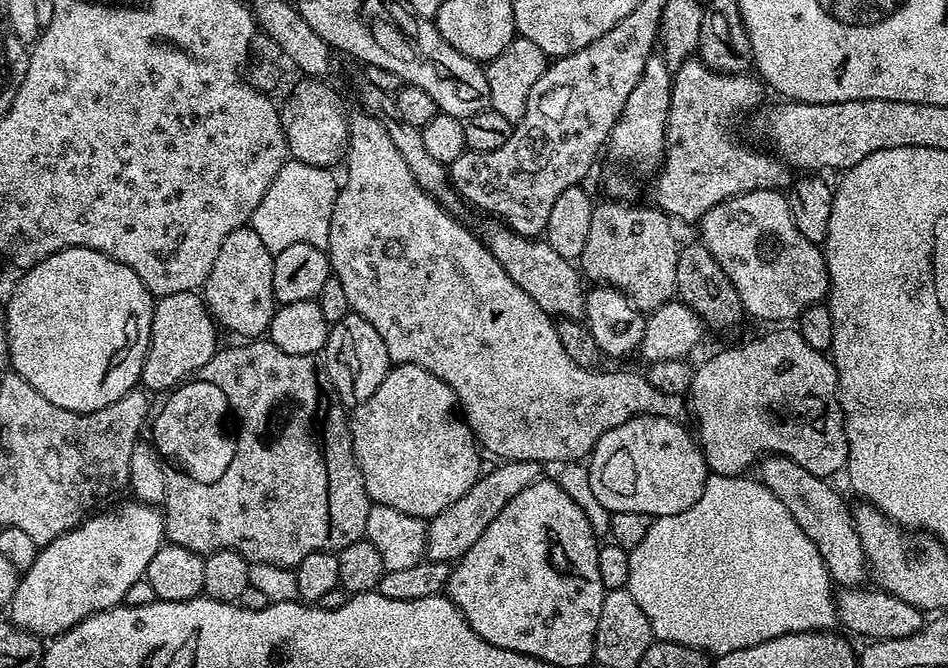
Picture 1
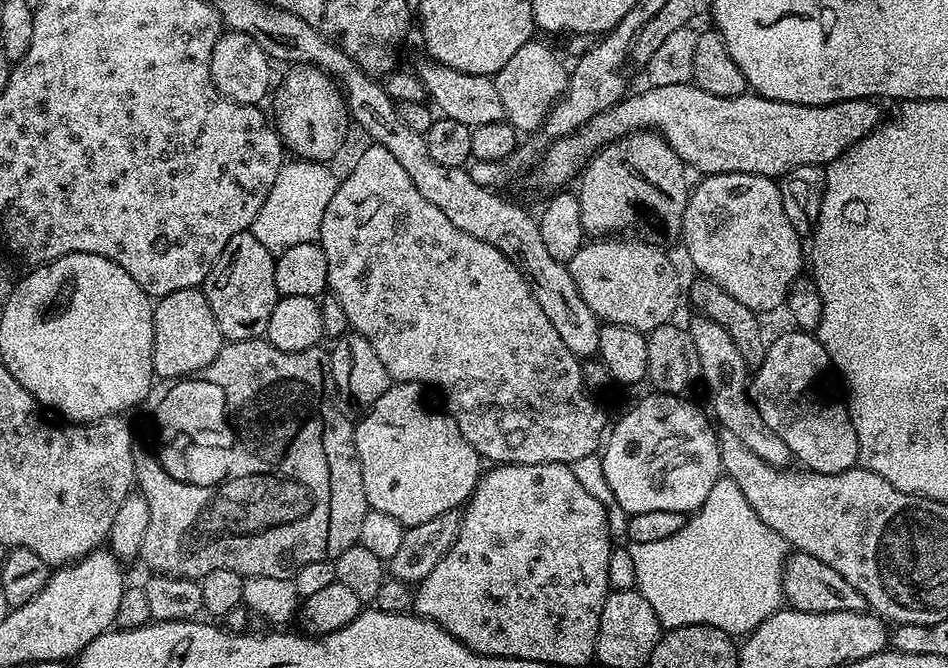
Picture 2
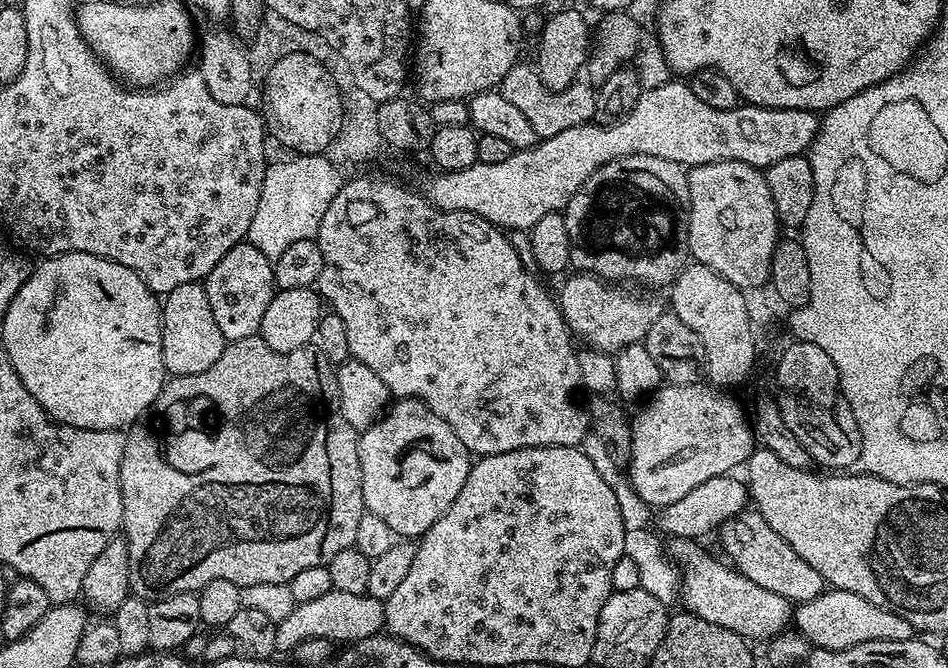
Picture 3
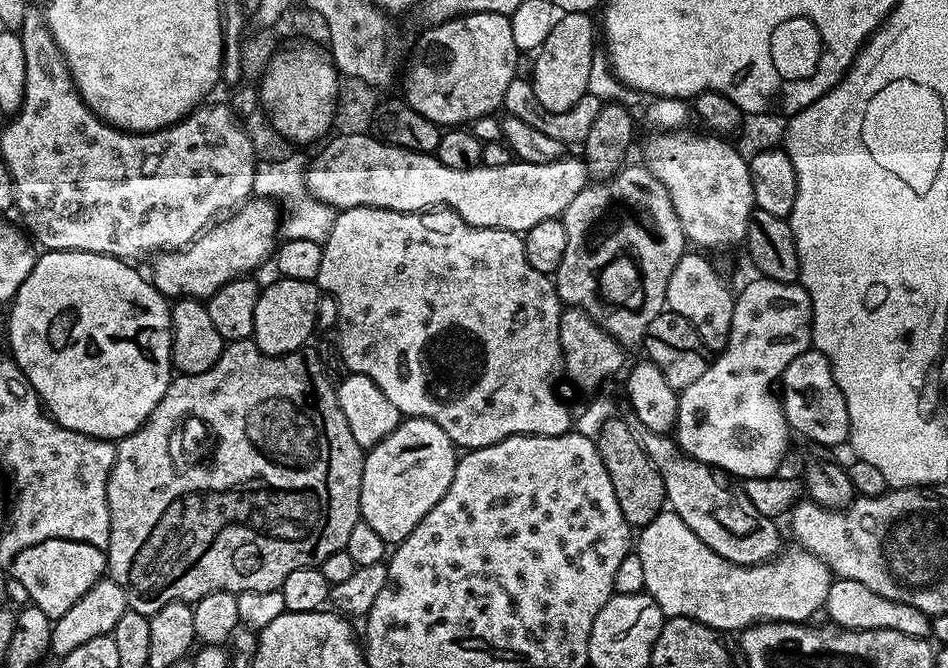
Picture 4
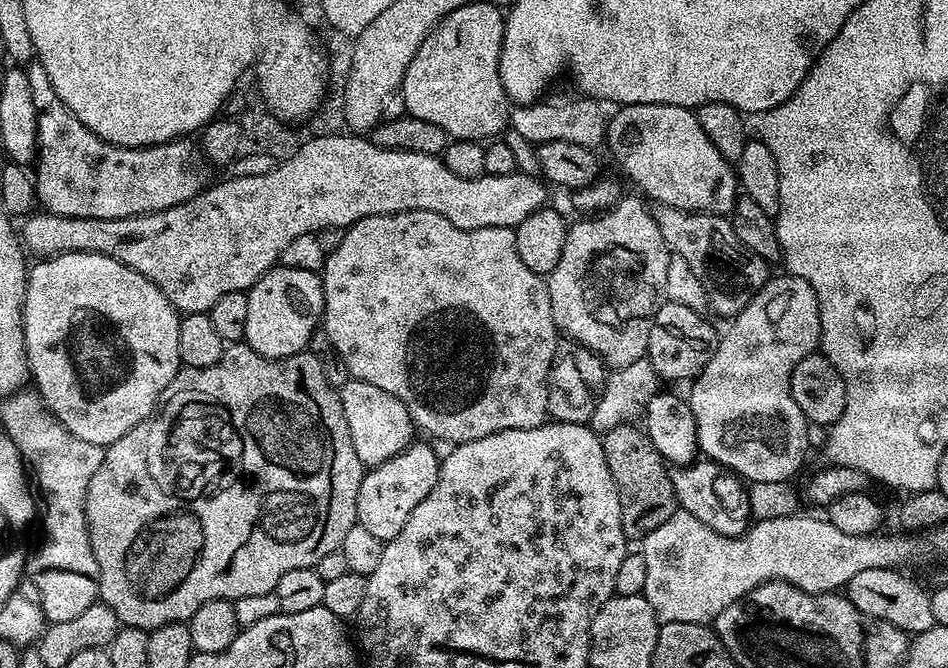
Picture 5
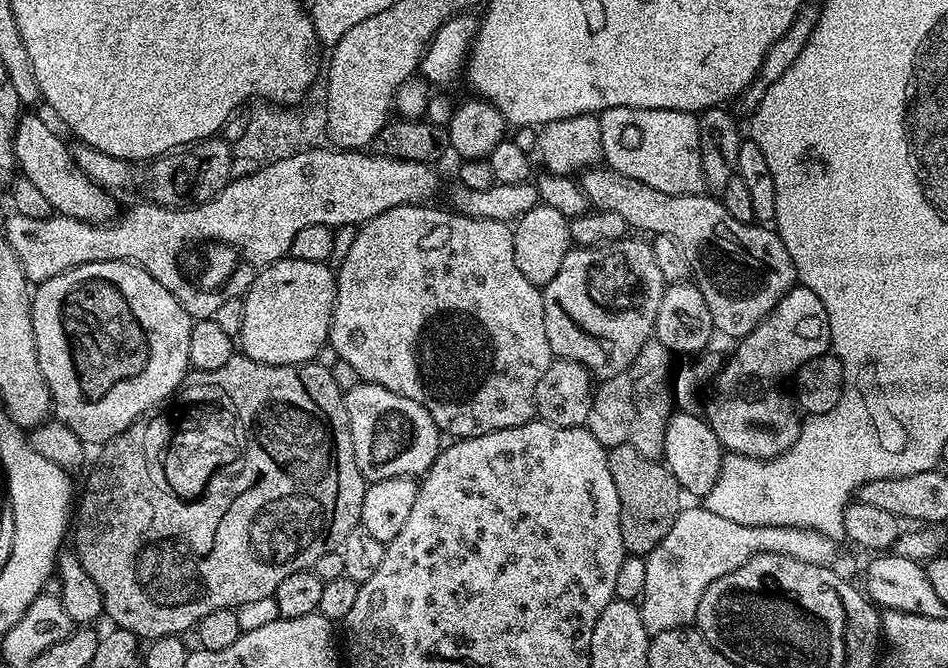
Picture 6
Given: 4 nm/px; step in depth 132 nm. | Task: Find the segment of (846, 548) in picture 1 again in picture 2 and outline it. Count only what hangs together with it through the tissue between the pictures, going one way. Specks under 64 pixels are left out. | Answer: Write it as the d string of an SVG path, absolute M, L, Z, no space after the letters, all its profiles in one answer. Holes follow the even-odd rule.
M705 318L690 324L690 331L694 338L694 347L698 350L700 363L700 380L708 387L708 404L715 423L720 428L730 430L746 446L746 450L754 450L762 462L775 468L788 468L794 457L790 446L762 422L762 414L758 414L756 403L750 399L750 366L742 358L738 346L734 346L734 338L718 322ZM712 407L712 408L711 408ZM716 415L716 416L715 416ZM791 462L791 463L790 463Z

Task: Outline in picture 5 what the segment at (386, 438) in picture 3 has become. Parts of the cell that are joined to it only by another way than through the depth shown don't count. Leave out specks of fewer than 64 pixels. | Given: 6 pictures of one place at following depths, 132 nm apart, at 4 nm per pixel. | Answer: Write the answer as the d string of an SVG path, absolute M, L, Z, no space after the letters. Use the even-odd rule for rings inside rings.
M413 442L407 448L394 454L386 462L376 468L367 469L362 478L362 486L358 490L358 506L356 507L356 522L366 526L370 534L378 539L388 541L406 526L414 506L434 490L434 482L438 482L438 470L441 457L428 444Z

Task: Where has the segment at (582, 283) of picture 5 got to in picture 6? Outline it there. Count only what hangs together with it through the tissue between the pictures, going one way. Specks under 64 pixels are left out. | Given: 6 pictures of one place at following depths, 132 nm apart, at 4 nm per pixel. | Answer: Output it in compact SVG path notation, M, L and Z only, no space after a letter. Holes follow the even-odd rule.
M644 238L632 239L573 247L566 258L562 258L562 267L558 274L554 274L551 282L542 288L546 338L550 338L553 357L578 362L600 382L609 380L614 374L630 366L638 350L642 350L642 346L653 339L658 302L662 302L666 287L662 270L658 270L658 262L654 259L651 243Z

